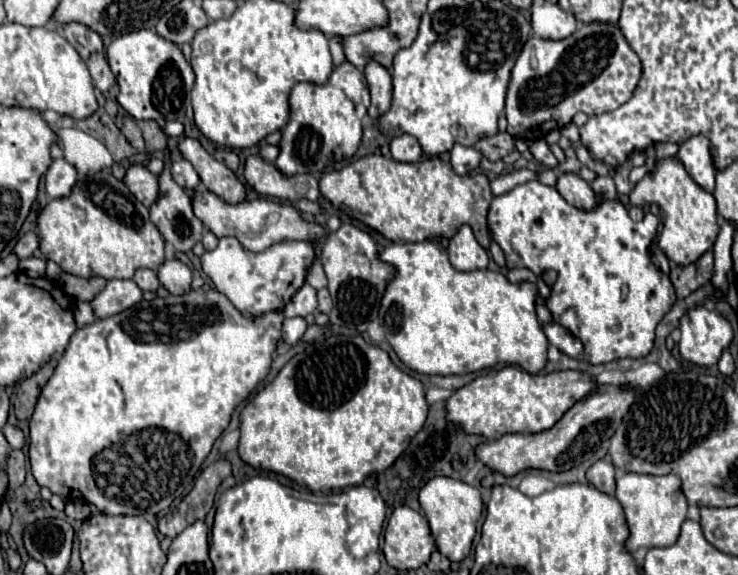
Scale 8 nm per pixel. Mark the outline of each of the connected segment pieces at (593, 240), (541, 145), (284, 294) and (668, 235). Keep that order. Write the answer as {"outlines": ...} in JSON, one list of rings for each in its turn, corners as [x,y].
{"outlines":[[[[538,180],[526,182],[526,184],[518,184],[516,188],[512,188],[510,192],[506,192],[506,194],[502,194],[502,196],[494,196],[494,200],[490,202],[490,208],[488,208],[488,232],[490,232],[490,238],[492,238],[494,242],[498,242],[500,248],[504,250],[504,254],[506,254],[506,266],[508,266],[510,270],[516,268],[516,266],[518,266],[518,268],[530,268],[530,270],[532,270],[534,274],[538,274],[538,276],[540,276],[542,272],[550,270],[550,268],[558,272],[558,280],[556,280],[556,284],[552,286],[552,294],[550,294],[548,302],[546,302],[546,306],[548,306],[548,310],[552,312],[552,318],[554,318],[556,324],[568,328],[576,338],[582,340],[582,344],[584,344],[584,360],[588,360],[590,364],[604,364],[604,362],[612,362],[612,360],[618,360],[618,358],[644,358],[644,356],[652,350],[656,324],[664,318],[664,314],[666,314],[666,312],[672,308],[672,304],[676,302],[676,294],[674,294],[674,288],[672,288],[670,278],[668,278],[660,268],[656,268],[656,266],[652,264],[652,260],[650,260],[648,248],[650,248],[650,244],[652,244],[654,236],[656,236],[656,228],[658,228],[658,218],[656,218],[652,212],[648,212],[648,214],[644,216],[644,220],[634,222],[634,220],[630,220],[628,210],[626,210],[618,200],[602,200],[594,210],[586,212],[586,210],[580,210],[580,208],[570,206],[570,204],[558,194],[556,188],[544,186],[544,184],[540,184]]],[[[532,140],[530,142],[530,152],[532,152],[532,156],[542,164],[542,166],[546,166],[546,168],[556,168],[558,166],[558,160],[554,158],[554,154],[550,152],[550,146],[548,146],[548,142],[546,140]]],[[[226,236],[220,238],[214,250],[204,252],[200,260],[204,274],[214,282],[216,290],[224,292],[242,314],[254,318],[270,310],[282,310],[292,294],[304,284],[306,270],[314,258],[314,248],[308,242],[282,242],[254,254],[244,250],[236,238]]],[[[676,158],[660,160],[654,168],[654,172],[646,174],[630,192],[630,204],[632,206],[646,206],[646,204],[658,204],[658,208],[664,214],[664,228],[658,238],[660,250],[666,254],[668,260],[674,264],[686,266],[696,262],[704,252],[708,252],[718,236],[720,224],[718,224],[718,212],[716,212],[716,200],[712,194],[702,190],[684,170],[684,166]]]]}

